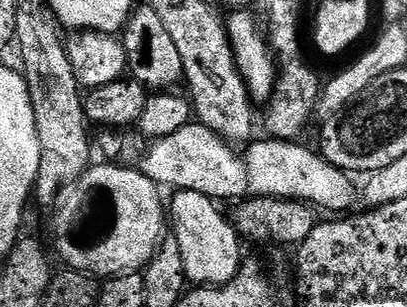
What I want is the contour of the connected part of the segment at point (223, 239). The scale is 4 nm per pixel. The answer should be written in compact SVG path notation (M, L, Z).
M176 189L169 198L169 222L175 225L173 236L181 244L181 260L185 260L188 283L200 286L223 286L239 273L241 237L230 217L219 211L216 203L199 192Z

